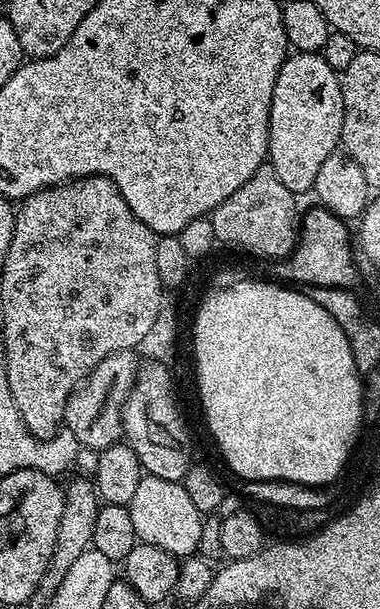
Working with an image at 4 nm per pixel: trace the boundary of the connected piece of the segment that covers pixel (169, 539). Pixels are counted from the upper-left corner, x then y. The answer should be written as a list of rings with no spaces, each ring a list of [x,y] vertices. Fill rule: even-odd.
[[[143,475],[138,493],[132,495],[128,508],[141,544],[155,545],[179,559],[198,553],[204,514],[196,509],[182,483]]]

